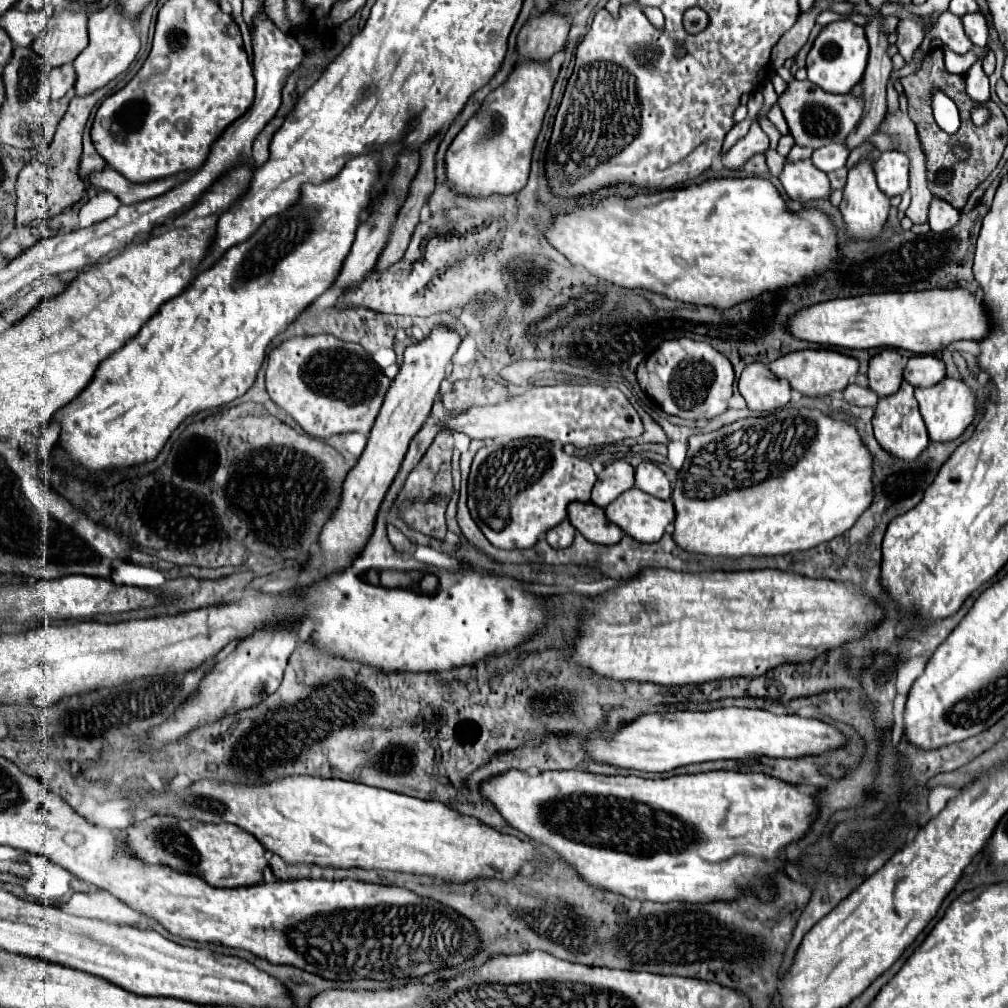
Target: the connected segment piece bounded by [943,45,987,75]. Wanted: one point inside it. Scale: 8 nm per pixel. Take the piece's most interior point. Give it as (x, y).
(959, 64)

